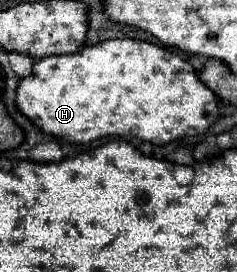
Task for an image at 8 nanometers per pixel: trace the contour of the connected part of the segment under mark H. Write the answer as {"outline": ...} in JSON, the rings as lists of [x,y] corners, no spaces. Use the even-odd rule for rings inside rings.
{"outline":[[[106,40],[106,42],[94,44],[94,46],[82,46],[76,54],[46,56],[46,58],[36,60],[34,66],[32,66],[32,74],[22,78],[18,88],[16,88],[16,108],[18,108],[20,114],[30,118],[32,124],[38,126],[44,134],[52,134],[56,138],[62,138],[66,142],[76,142],[76,144],[84,144],[84,142],[92,142],[92,140],[108,138],[108,136],[112,136],[112,138],[134,136],[134,138],[142,138],[142,140],[148,140],[148,142],[160,146],[160,144],[168,144],[168,142],[172,142],[176,138],[202,134],[220,118],[220,100],[216,98],[216,94],[212,94],[212,90],[202,86],[202,82],[198,78],[198,72],[190,66],[188,60],[180,58],[178,54],[174,54],[174,52],[162,48],[162,46],[156,46],[156,44],[150,44],[150,42],[142,42],[142,40]]]}

